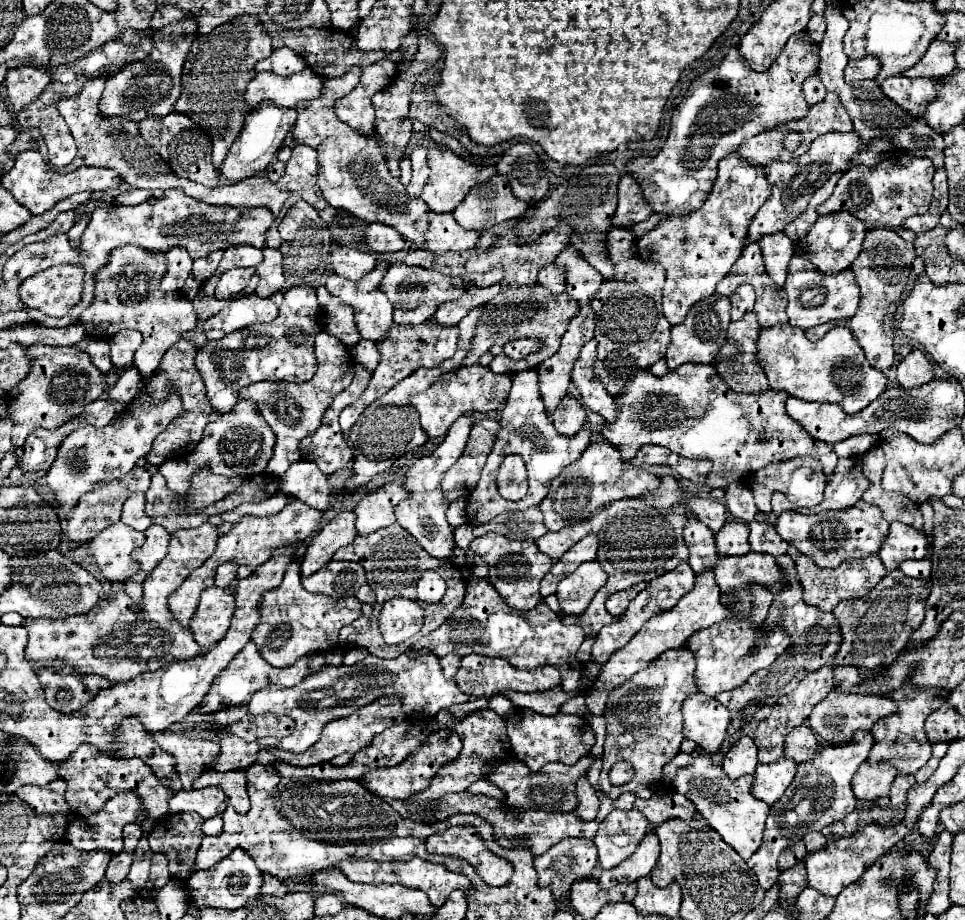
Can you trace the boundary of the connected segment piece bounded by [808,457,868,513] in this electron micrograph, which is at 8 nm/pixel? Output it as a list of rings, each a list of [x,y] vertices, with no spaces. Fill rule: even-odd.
[[[854,457],[840,458],[826,485],[824,501],[808,511],[818,513],[826,509],[848,509],[862,499],[866,489],[868,479],[862,473],[861,462],[858,465]]]

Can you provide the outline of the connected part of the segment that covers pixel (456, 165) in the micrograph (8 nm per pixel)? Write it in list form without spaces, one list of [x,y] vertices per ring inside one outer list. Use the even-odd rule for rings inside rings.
[[[436,147],[436,149],[428,151],[428,167],[430,167],[430,177],[422,189],[420,199],[424,199],[424,203],[436,213],[452,213],[476,183],[482,183],[484,179],[488,179],[496,173],[496,167],[472,165],[472,163],[460,159],[460,155],[456,155],[454,151],[446,149],[446,147]]]

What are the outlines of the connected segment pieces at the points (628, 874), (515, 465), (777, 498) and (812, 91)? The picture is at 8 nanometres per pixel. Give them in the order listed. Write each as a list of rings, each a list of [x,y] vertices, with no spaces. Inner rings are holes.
[[[648,833],[634,855],[630,855],[620,867],[616,867],[616,883],[634,883],[640,877],[648,877],[660,855],[660,841],[654,833]]]
[[[506,455],[502,467],[498,471],[498,491],[504,499],[518,501],[526,495],[528,477],[526,467],[522,467],[522,459],[518,455]]]
[[[776,493],[772,497],[772,513],[780,515],[780,511],[786,511],[786,509],[792,509],[792,503],[782,493]]]
[[[816,73],[816,75],[810,75],[810,77],[804,81],[804,97],[806,97],[806,101],[808,101],[810,105],[816,105],[816,103],[820,103],[820,101],[826,97],[826,89],[824,89],[818,73]]]

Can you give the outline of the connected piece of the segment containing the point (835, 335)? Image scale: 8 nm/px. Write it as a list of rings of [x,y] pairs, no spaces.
[[[790,323],[760,329],[756,341],[756,361],[764,367],[770,389],[786,391],[804,401],[838,403],[848,415],[862,411],[884,389],[886,375],[868,365],[864,351],[846,327],[834,327],[820,341],[806,339],[804,331]]]

